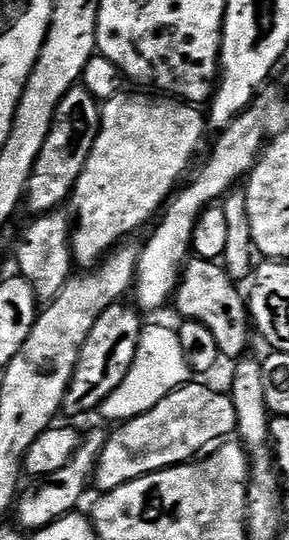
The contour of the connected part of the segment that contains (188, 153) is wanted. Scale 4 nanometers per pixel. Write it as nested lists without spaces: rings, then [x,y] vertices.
[[[123,90],[117,96],[113,96],[113,98],[102,104],[102,129],[96,138],[96,146],[92,146],[92,150],[88,154],[88,162],[84,162],[84,170],[80,174],[80,178],[74,187],[74,192],[70,195],[68,201],[68,209],[70,208],[70,212],[68,211],[68,219],[70,222],[70,251],[72,253],[73,263],[77,267],[79,264],[79,269],[93,269],[111,249],[123,243],[127,238],[133,237],[130,235],[137,228],[144,227],[150,219],[153,221],[163,211],[164,205],[175,195],[176,189],[179,187],[178,179],[189,170],[190,163],[193,162],[194,155],[197,154],[198,147],[202,144],[202,135],[208,132],[208,120],[201,107],[187,104],[181,100],[176,100],[161,94],[142,95],[146,96],[137,96],[134,92]]]

